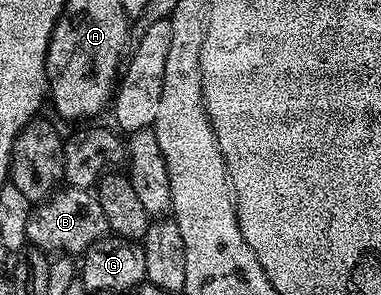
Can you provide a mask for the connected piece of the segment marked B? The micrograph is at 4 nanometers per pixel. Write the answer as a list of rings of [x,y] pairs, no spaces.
[[[71,187],[61,188],[47,201],[37,204],[26,223],[27,244],[48,255],[87,254],[88,250],[108,232],[109,225],[97,194]]]

